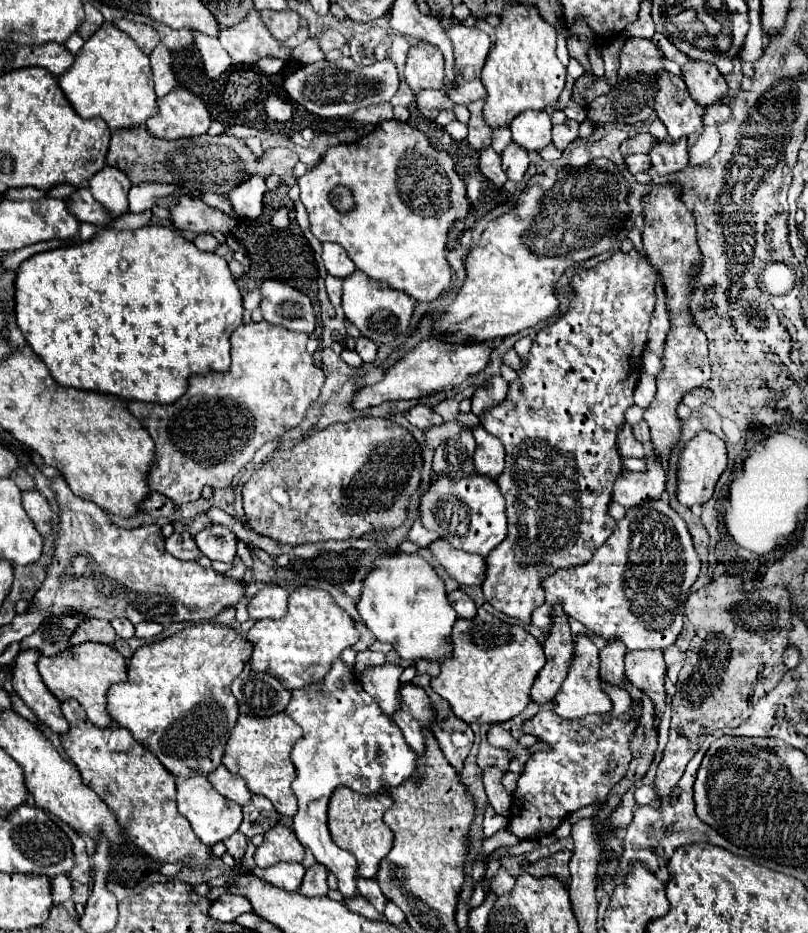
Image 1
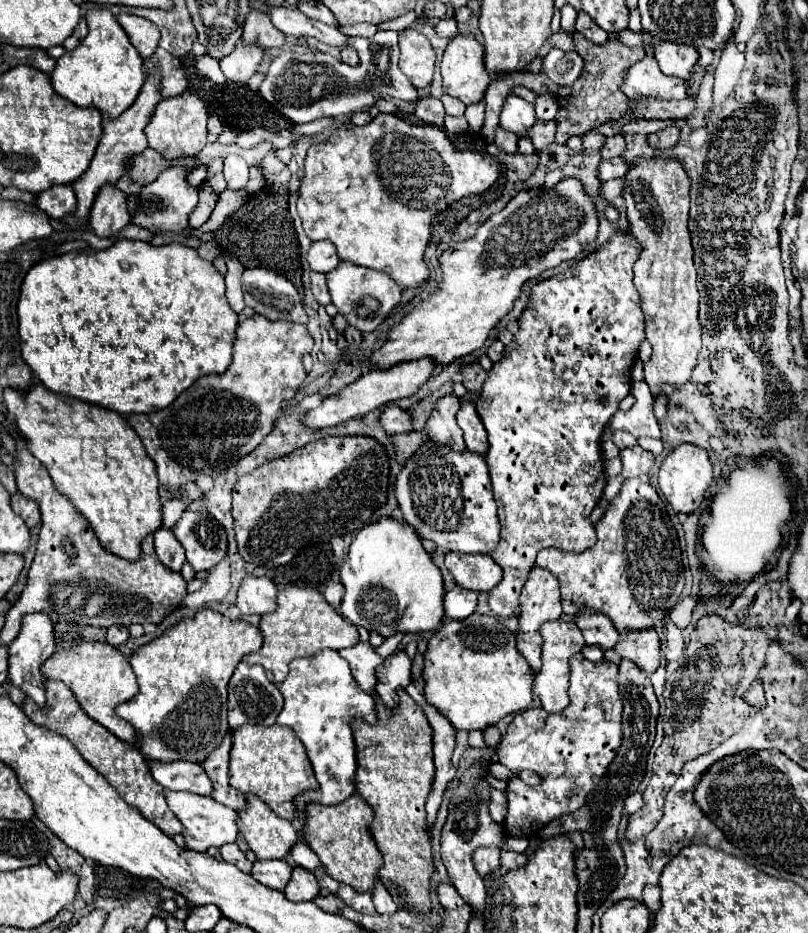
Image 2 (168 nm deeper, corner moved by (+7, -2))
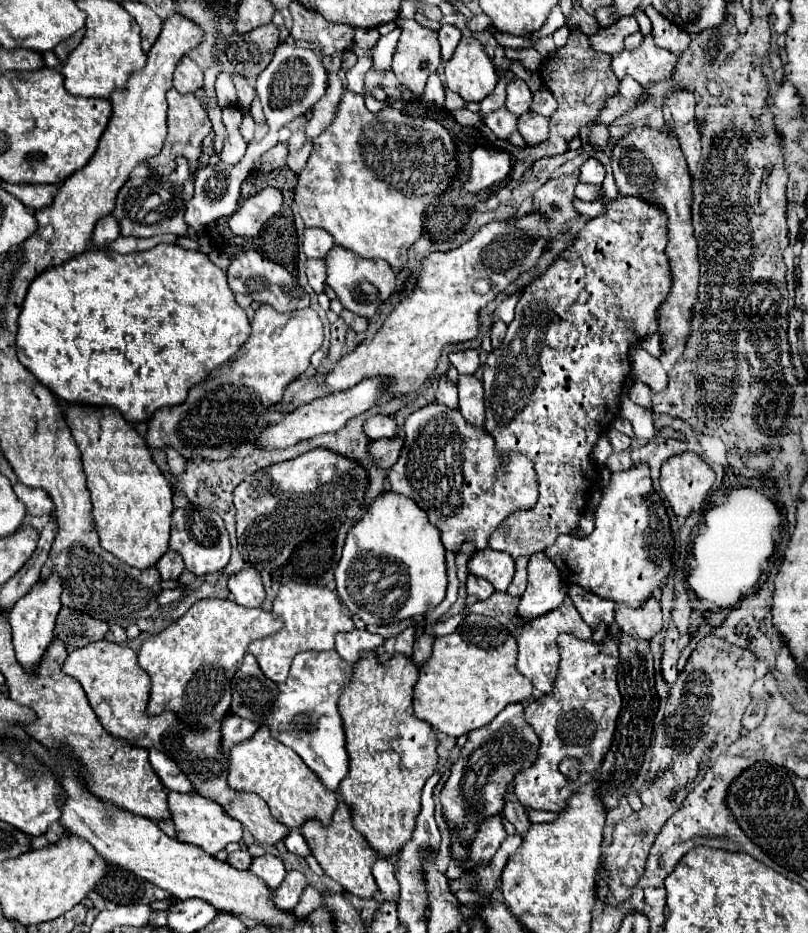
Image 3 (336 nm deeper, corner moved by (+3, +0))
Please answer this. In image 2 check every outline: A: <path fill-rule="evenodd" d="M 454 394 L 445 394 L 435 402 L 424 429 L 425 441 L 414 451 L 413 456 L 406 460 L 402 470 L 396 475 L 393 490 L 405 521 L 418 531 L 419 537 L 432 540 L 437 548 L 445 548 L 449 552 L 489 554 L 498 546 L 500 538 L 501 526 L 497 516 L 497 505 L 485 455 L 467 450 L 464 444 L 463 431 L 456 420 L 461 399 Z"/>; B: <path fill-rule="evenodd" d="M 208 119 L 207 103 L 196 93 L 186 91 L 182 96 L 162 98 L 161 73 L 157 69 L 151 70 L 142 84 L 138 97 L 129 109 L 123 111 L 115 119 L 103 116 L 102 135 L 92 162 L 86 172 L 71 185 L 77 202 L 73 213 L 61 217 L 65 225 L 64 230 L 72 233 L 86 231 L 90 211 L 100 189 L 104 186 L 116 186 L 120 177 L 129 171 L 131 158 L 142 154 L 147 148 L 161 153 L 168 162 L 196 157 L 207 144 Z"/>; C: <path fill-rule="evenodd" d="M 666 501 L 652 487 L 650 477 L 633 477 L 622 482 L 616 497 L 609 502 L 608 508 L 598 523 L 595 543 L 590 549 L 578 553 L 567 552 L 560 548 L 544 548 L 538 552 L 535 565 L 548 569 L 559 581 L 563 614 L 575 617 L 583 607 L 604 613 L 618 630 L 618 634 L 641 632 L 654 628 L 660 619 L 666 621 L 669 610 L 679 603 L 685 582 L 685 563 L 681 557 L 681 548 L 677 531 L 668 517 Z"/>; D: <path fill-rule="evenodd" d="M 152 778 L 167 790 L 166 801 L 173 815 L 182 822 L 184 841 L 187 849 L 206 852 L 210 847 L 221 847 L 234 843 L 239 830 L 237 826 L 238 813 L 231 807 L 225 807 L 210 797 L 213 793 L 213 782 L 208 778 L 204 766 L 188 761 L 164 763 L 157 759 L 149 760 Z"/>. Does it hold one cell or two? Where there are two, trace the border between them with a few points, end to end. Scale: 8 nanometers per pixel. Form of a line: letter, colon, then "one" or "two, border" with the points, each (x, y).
A: two, border (426, 436), (441, 444), (449, 445), (456, 450), (466, 450)
B: two, border (163, 98), (156, 105), (144, 128), (149, 147)
C: one
D: two, border (167, 790), (186, 791), (208, 796)

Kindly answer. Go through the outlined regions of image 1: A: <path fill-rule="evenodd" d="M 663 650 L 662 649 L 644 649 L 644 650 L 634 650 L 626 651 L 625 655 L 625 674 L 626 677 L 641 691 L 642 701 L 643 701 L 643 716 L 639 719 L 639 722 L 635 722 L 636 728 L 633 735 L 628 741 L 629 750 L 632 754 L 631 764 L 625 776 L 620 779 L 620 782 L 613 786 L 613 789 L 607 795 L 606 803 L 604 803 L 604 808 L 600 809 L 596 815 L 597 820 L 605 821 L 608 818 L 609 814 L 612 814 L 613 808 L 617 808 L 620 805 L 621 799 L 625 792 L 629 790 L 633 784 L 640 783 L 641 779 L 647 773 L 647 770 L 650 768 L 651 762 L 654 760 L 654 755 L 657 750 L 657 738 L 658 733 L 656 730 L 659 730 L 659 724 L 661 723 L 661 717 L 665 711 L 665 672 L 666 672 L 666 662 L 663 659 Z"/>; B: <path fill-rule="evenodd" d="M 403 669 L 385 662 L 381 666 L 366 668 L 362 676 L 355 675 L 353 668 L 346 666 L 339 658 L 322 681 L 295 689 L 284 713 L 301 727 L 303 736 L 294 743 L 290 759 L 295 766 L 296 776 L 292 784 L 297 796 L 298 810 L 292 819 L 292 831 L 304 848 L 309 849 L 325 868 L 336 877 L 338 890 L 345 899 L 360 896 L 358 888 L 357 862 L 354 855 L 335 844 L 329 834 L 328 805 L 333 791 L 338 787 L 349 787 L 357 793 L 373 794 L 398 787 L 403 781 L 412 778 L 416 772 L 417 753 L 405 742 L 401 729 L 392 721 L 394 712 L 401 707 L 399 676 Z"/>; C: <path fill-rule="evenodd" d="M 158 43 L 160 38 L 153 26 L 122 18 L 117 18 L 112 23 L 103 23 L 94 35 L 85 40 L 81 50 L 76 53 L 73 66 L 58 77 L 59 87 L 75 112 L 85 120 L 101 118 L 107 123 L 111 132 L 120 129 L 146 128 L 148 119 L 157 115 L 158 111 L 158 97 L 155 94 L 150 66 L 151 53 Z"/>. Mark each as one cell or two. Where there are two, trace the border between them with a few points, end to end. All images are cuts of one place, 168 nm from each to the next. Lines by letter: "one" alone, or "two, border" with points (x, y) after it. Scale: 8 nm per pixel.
A: two, border (642, 694), (651, 701), (654, 712), (653, 726), (656, 729)
B: two, border (359, 677), (360, 685), (365, 692), (391, 718)
C: two, border (112, 23), (131, 39), (149, 56)

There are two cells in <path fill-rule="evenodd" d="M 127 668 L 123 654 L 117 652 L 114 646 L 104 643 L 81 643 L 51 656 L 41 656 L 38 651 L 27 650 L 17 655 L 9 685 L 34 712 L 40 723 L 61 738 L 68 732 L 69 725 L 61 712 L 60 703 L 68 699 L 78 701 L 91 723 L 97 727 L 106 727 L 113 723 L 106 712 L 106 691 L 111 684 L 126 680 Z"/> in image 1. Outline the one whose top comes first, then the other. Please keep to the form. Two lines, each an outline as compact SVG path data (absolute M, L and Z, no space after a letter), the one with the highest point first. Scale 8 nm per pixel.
M96 642L73 645L57 655L39 657L37 667L43 683L57 701L78 701L91 723L97 727L113 723L106 712L106 691L111 684L126 680L128 668L123 654L117 652L114 646Z
M35 650L20 652L13 664L9 685L34 712L40 723L61 738L68 732L69 725L61 712L60 701L57 701L42 681L37 667L39 657L41 654Z

